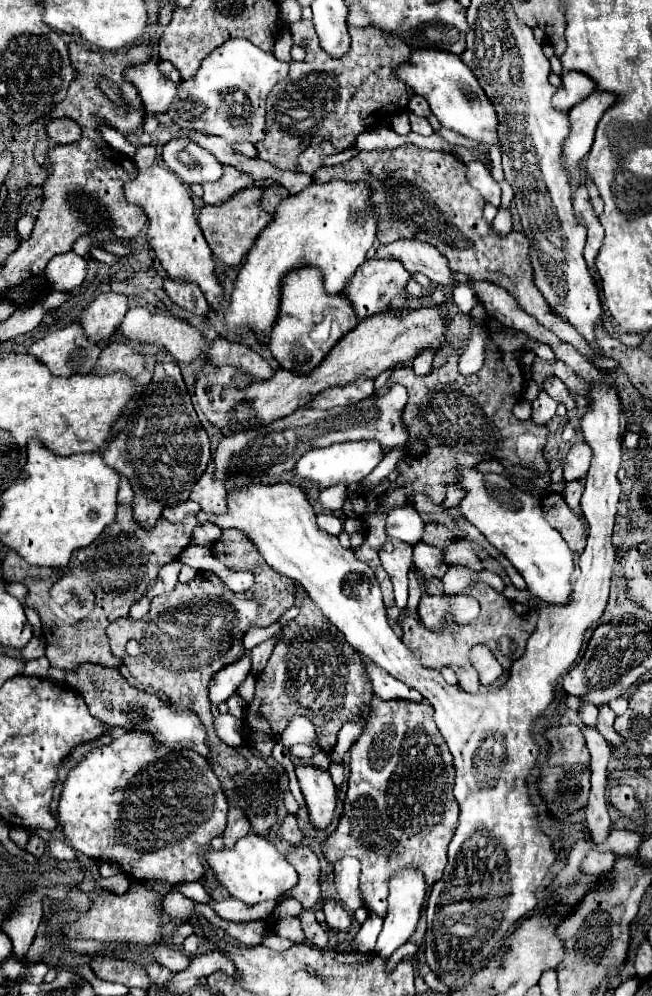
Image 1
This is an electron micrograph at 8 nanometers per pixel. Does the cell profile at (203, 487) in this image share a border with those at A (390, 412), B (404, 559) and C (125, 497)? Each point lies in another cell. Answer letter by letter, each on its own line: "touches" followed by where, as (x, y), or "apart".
A: touches (215, 472)
B: apart
C: apart

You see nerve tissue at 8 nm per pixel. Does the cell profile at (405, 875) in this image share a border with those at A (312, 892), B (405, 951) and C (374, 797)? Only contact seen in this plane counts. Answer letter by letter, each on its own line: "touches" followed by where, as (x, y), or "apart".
A: apart
B: touches (397, 949)
C: touches (391, 877)

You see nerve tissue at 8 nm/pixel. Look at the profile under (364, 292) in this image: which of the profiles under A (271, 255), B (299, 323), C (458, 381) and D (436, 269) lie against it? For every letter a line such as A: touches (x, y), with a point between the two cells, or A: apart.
A: touches (354, 273)
B: touches (352, 305)
C: apart
D: touches (398, 261)

